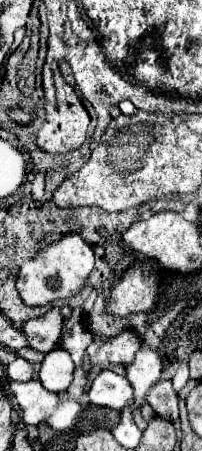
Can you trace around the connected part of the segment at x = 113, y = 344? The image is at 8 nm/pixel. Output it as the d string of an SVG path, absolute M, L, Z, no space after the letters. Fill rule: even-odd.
M128 328L108 340L94 338L94 342L88 346L86 354L88 354L92 366L96 366L96 364L124 366L134 360L134 354L140 348L140 344L142 344L142 340L138 338L138 334L132 328Z

